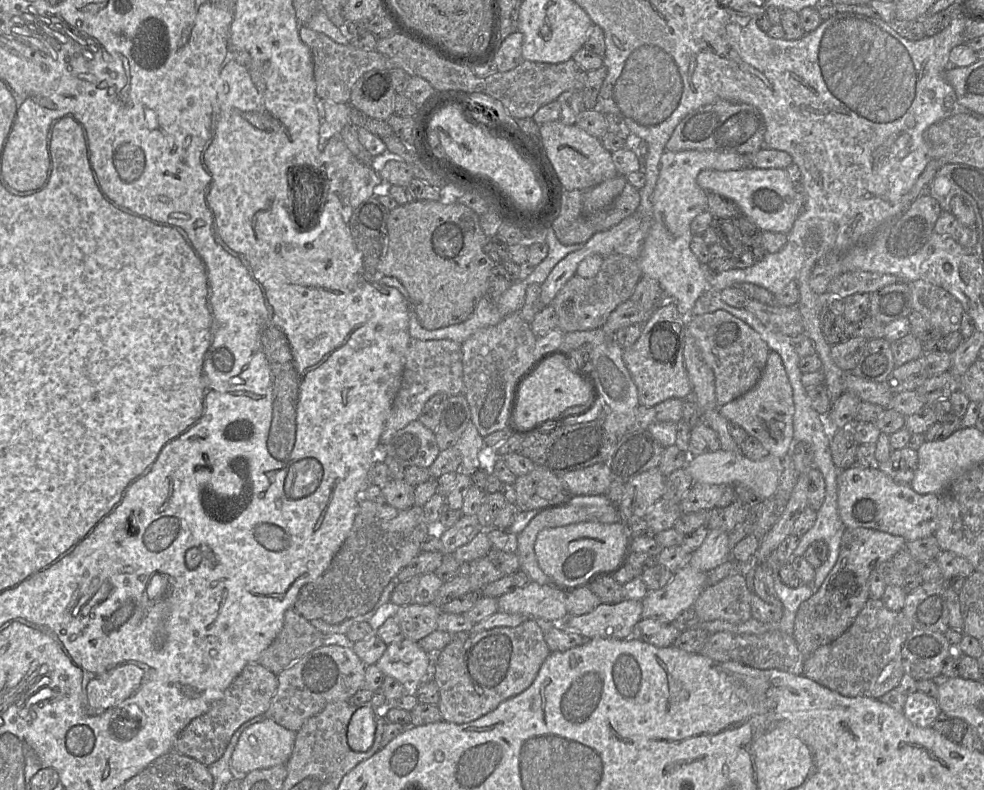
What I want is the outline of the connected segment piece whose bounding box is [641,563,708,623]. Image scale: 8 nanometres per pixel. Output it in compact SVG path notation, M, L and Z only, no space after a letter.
M688 563L673 573L670 582L659 590L648 591L642 600L641 619L653 618L663 623L673 623L685 610L693 607L695 601L708 586L708 573L693 568Z

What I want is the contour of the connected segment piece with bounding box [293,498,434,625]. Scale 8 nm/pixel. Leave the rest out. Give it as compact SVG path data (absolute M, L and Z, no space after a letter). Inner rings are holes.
M360 498L358 512L346 540L328 569L315 581L302 587L293 608L308 621L318 619L331 625L368 613L376 605L389 582L396 579L397 574L421 552L422 541L433 529L428 524L421 506L413 505L399 510L387 503L379 504Z

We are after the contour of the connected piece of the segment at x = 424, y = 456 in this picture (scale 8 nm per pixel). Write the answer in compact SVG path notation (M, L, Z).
M418 419L399 429L380 448L403 467L429 468L440 452L434 432Z

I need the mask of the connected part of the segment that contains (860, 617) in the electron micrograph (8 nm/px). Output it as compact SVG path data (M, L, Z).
M869 598L840 637L805 657L803 675L846 697L880 698L898 687L905 674L902 646L913 629L902 610L890 610L881 599Z

